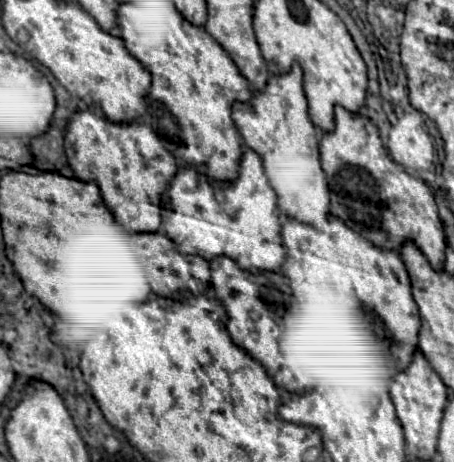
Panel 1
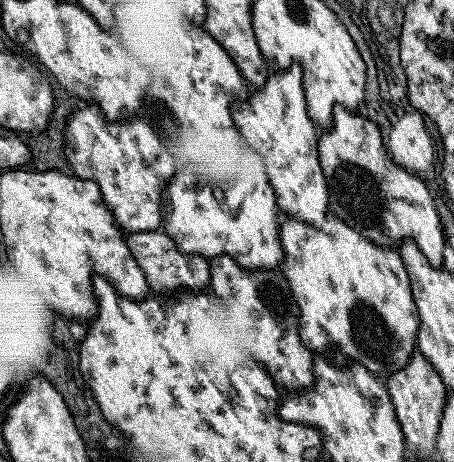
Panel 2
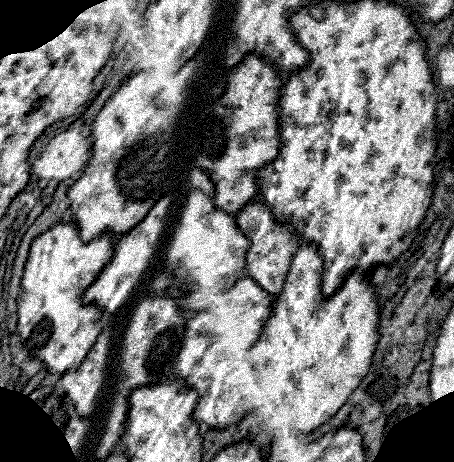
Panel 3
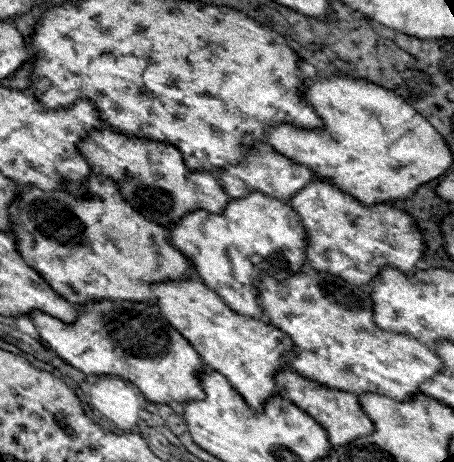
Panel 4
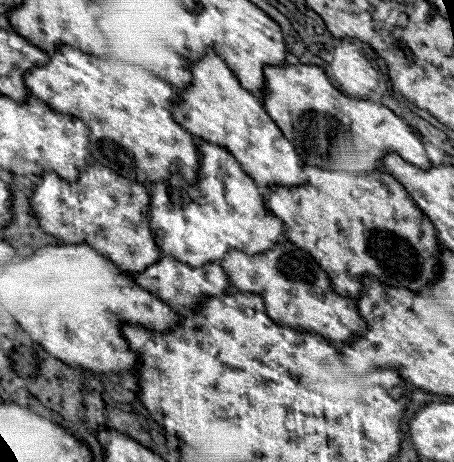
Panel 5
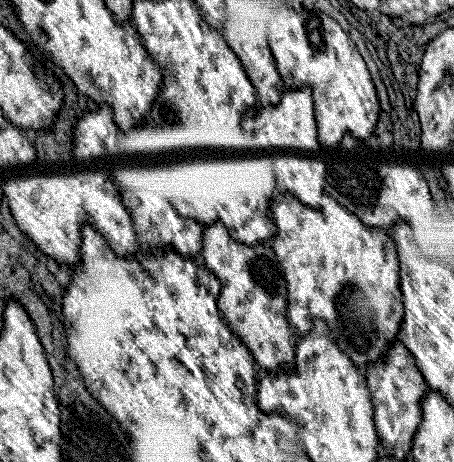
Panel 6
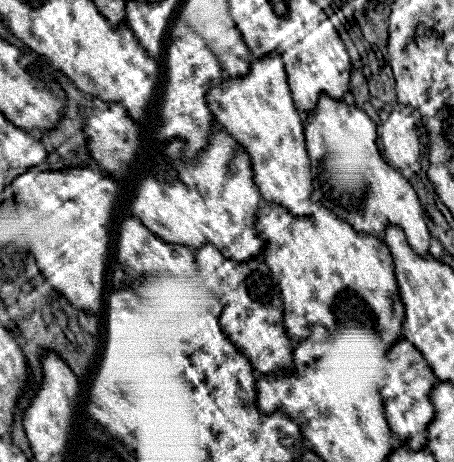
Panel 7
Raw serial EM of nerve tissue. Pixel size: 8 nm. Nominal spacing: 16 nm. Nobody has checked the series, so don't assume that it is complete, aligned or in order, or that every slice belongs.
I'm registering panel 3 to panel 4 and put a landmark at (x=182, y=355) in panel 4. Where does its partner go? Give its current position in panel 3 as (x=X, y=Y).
(x=123, y=217)

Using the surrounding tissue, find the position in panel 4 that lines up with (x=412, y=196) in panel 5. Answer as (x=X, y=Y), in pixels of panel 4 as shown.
(x=46, y=283)

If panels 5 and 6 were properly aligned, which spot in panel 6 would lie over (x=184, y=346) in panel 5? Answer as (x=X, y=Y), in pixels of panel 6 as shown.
(x=129, y=282)

